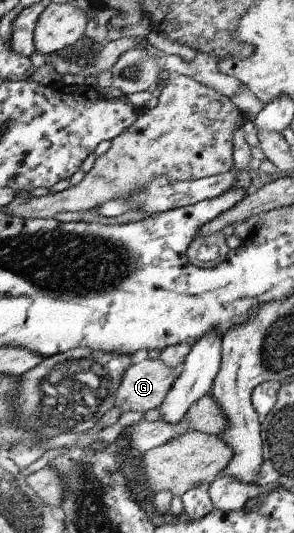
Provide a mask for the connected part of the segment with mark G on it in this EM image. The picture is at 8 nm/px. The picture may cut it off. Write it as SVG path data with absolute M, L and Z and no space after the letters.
M144 359L124 369L118 386L114 391L113 406L119 409L120 414L127 411L149 411L155 409L163 401L169 386L176 378L178 370L170 368L161 363L158 359Z

